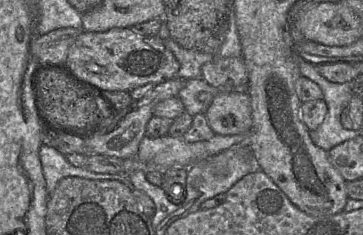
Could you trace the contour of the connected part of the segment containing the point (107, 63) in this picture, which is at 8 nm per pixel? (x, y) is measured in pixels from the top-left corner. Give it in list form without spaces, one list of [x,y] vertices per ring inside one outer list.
[[[114,28],[106,32],[82,31],[69,48],[65,63],[75,75],[106,92],[130,92],[147,83],[160,84],[176,78],[180,67],[172,51],[165,45],[164,40],[157,36],[140,35],[131,28]]]

